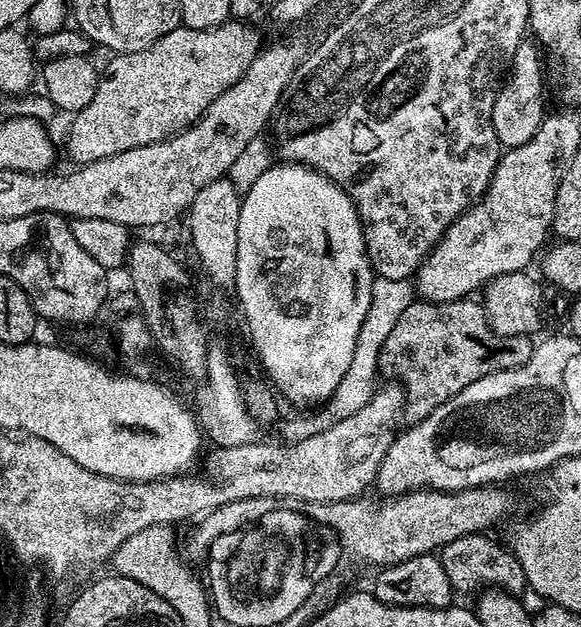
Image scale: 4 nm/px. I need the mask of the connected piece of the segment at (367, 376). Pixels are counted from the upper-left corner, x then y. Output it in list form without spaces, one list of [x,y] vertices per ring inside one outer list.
[[[376,276],[372,283],[371,306],[367,311],[359,329],[358,340],[355,343],[354,356],[351,357],[351,365],[343,375],[342,381],[336,386],[335,393],[324,402],[319,413],[313,413],[307,417],[297,415],[285,420],[281,425],[280,438],[288,444],[305,441],[308,437],[315,437],[324,430],[331,429],[334,425],[339,425],[344,418],[351,417],[357,413],[373,396],[377,383],[374,383],[376,373],[379,373],[378,357],[382,351],[388,334],[395,329],[395,323],[399,321],[399,316],[407,309],[407,305],[413,302],[415,297],[414,284],[409,279],[393,279]]]

